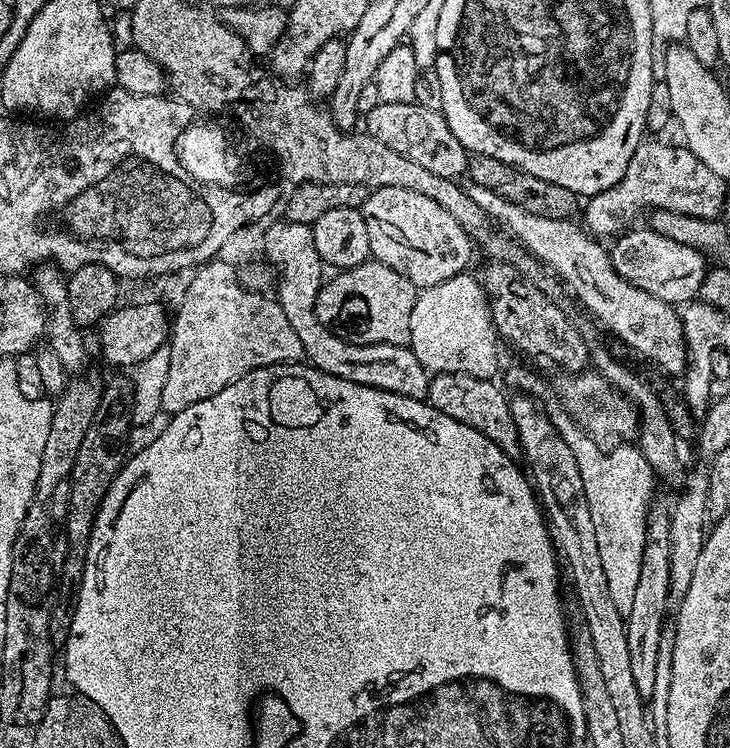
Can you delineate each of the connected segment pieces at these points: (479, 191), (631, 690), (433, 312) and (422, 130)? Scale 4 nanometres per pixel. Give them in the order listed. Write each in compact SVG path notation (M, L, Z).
M469 183L467 190L474 203L482 206L492 221L509 236L519 240L526 251L558 277L589 317L595 318L605 329L608 327L638 355L649 356L662 371L676 377L684 372L684 359L688 352L684 349L686 333L684 323L680 321L680 312L673 305L654 298L654 294L646 294L646 290L638 290L638 286L623 280L612 269L609 249L603 248L597 237L582 230L581 225L571 219L538 218L538 214L522 210L520 206L514 206L514 202L506 202L502 194L486 190L486 186Z
M513 395L509 408L514 418L519 451L524 451L523 463L530 473L534 491L543 507L550 535L562 557L567 579L569 576L576 587L576 600L584 611L584 620L588 623L589 634L592 635L591 655L603 668L608 691L616 703L616 712L620 712L620 724L634 724L634 704L646 702L638 694L638 686L634 686L634 673L630 671L626 616L610 600L610 591L594 536L593 521L586 504L586 494L583 493L582 478L579 477L574 452L551 424L544 409L531 396Z
M468 270L462 271L454 278L446 278L434 286L423 289L417 295L414 302L414 310L410 314L410 347L418 358L418 362L422 362L422 366L427 368L429 373L453 372L454 374L470 374L474 378L482 378L483 380L492 380L495 377L496 367L500 364L500 352L496 349L496 344L498 345L498 333L495 324L492 323L492 305L488 302L488 296L484 293L484 288L480 285L479 279L473 273L471 276L470 273L471 271Z
M381 102L363 117L368 135L378 138L385 146L405 158L418 162L426 170L447 180L460 178L468 171L469 152L454 138L443 112L427 109L418 103Z

